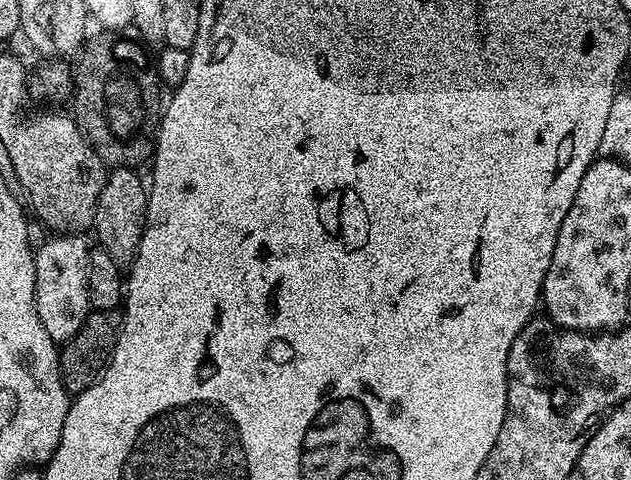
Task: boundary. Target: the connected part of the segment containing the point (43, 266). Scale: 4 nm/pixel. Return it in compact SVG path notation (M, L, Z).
M58 233L34 252L34 272L36 273L36 313L44 333L52 337L56 345L65 345L80 333L84 321L92 310L88 293L88 273L86 257L88 246L82 237L70 233Z

